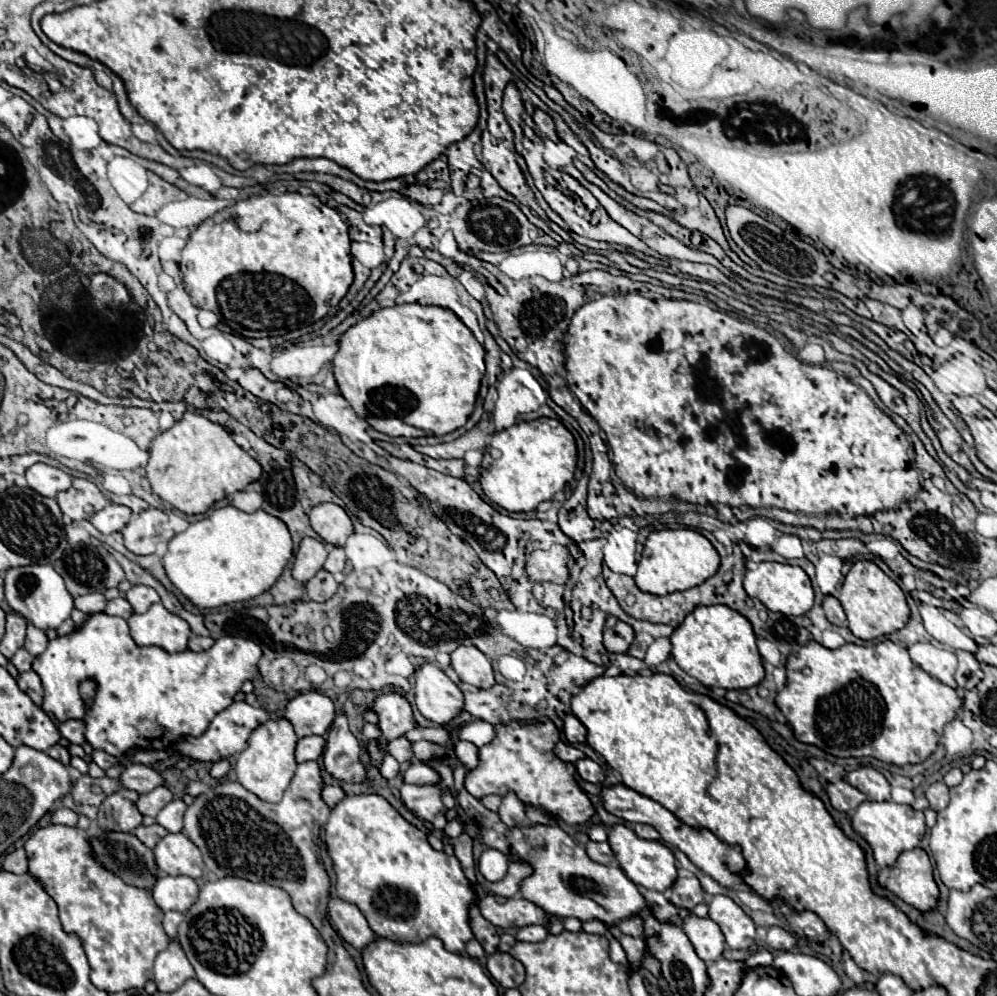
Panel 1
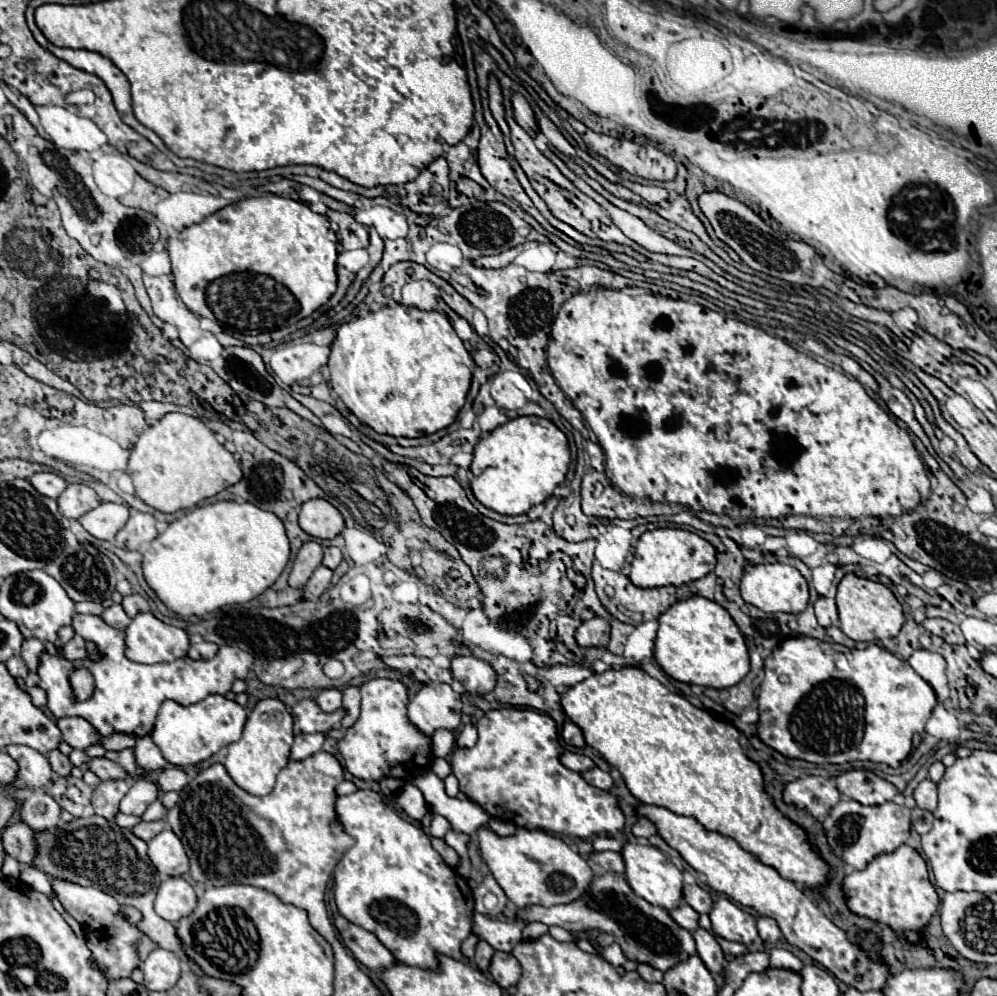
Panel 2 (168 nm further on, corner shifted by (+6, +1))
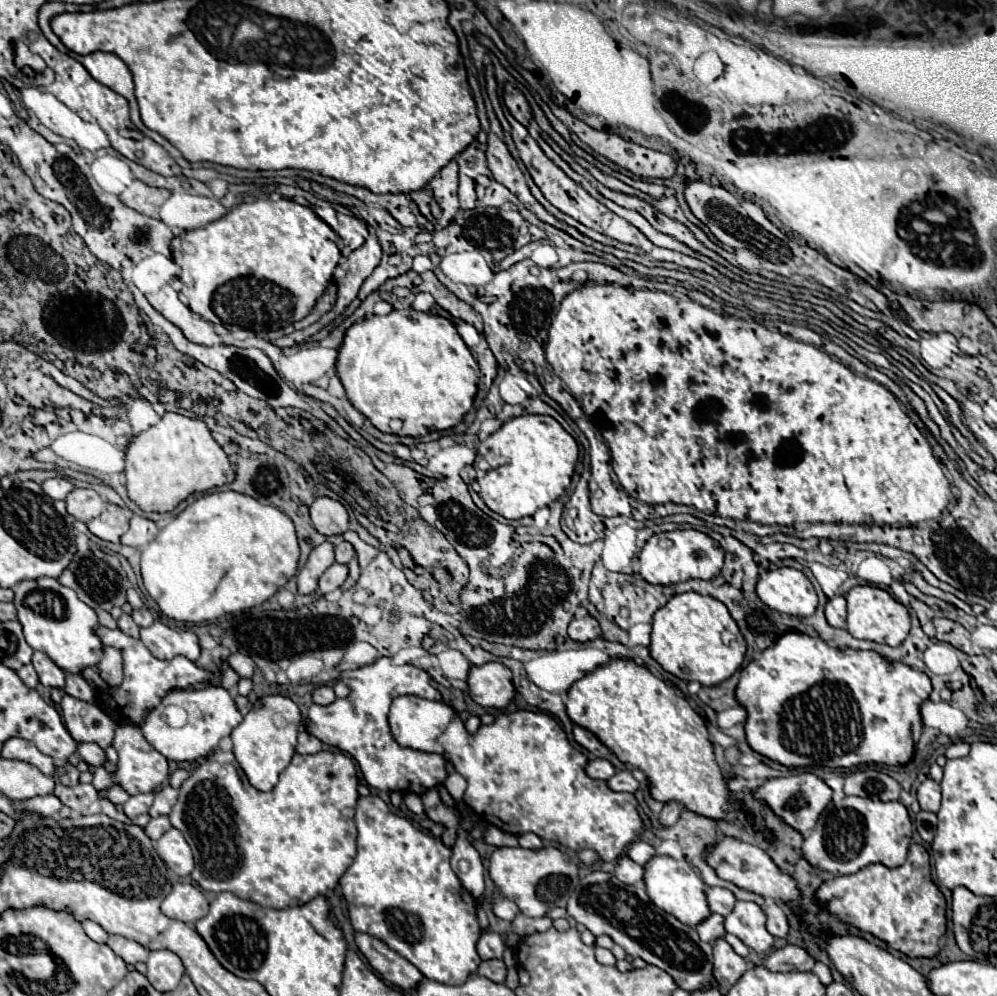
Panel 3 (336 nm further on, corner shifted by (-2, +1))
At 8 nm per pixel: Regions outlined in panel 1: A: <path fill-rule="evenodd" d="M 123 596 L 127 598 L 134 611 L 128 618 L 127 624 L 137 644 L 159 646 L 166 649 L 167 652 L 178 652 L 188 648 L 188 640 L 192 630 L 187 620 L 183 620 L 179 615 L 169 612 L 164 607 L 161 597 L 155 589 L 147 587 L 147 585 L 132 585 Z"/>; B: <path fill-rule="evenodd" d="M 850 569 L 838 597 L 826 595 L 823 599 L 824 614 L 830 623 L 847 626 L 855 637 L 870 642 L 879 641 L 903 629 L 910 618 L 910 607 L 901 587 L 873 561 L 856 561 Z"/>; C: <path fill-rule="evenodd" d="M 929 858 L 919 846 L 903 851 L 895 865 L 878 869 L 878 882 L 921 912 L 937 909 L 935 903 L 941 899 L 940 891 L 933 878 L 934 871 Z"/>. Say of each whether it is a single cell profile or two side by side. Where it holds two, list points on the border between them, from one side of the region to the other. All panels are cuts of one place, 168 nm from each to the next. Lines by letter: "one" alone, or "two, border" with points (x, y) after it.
A: two, border (160, 602), (154, 602), (144, 612), (134, 612)
B: two, border (837, 597), (844, 610), (846, 625)
C: one

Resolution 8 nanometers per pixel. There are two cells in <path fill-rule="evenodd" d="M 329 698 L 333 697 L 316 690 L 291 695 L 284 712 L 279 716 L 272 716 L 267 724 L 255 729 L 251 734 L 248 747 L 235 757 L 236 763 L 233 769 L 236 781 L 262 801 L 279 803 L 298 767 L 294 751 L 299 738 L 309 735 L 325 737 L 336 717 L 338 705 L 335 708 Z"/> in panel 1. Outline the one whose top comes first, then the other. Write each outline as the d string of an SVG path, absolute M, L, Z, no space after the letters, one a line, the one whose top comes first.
M316 690L295 693L281 716L291 723L300 738L309 735L325 737L338 711L338 705L335 708L329 698L333 697Z
M281 715L272 716L267 724L255 729L251 734L248 747L235 757L236 763L233 769L236 781L262 801L279 803L298 767L294 751L299 738L287 719Z

